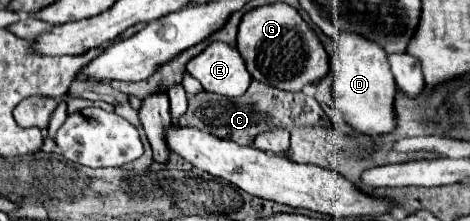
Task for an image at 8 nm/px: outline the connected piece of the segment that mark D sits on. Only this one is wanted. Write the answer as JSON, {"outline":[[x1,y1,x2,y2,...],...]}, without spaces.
{"outline":[[342,33,338,41,338,59,340,69,334,81,334,103,340,109,344,121,358,133,378,137,396,129,396,111,394,111,394,95,396,83,388,65,388,55,378,47,378,43,370,43,368,39]]}

